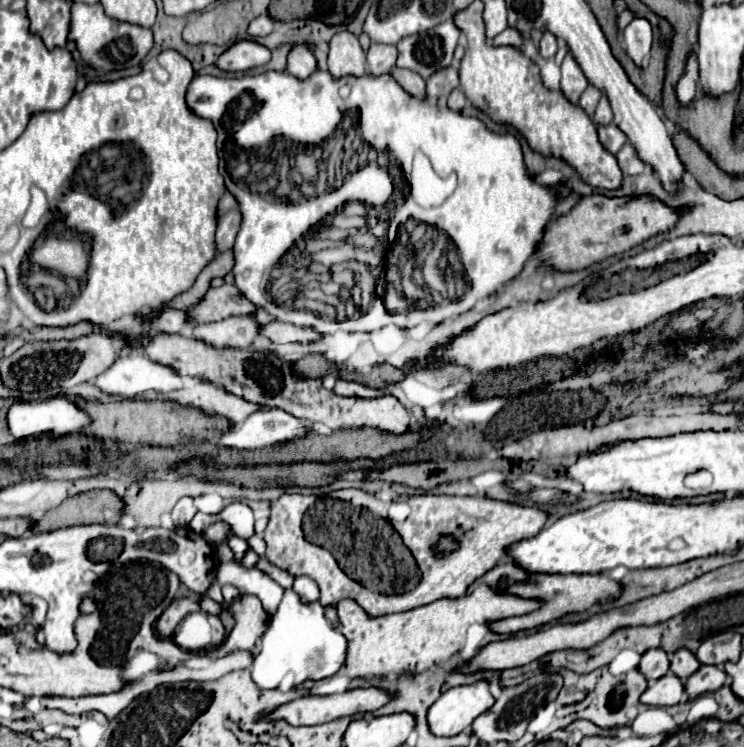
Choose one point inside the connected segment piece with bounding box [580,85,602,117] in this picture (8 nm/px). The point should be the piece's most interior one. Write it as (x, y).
(590, 97)

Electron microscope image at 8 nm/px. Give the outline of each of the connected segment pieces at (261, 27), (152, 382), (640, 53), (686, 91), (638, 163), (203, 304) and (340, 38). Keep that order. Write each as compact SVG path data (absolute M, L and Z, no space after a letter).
M264 13L264 15L258 15L252 23L250 23L250 27L248 27L248 33L252 35L252 37L264 37L264 35L268 35L268 33L272 33L272 29L274 29L274 19L268 15L268 13Z
M144 353L118 359L108 371L104 371L96 385L104 393L122 395L134 399L144 391L174 391L182 387L182 377L168 365L160 365Z
M634 17L620 33L618 41L624 43L628 57L640 68L647 68L653 42L652 25L644 17Z
M692 53L688 63L686 63L686 71L676 87L678 101L682 105L688 105L696 97L696 87L698 87L698 61L696 61L696 55Z
M626 141L626 143L624 143L624 147L616 153L616 159L618 159L618 165L620 165L622 173L628 173L628 175L638 175L638 173L642 173L642 169L644 169L642 159L638 157L636 149L634 149L628 141Z
M222 285L218 289L210 289L208 295L192 309L192 323L212 323L222 321L234 315L254 315L258 307L250 303L236 285Z
M340 31L330 41L328 71L334 77L340 75L364 75L366 53L358 43L358 37L350 31Z

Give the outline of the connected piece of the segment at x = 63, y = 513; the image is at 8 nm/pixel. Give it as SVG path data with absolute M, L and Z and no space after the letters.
M88 491L88 493L78 493L72 499L66 499L58 509L48 511L40 521L34 523L32 533L50 533L62 527L72 527L72 525L90 525L90 523L100 523L100 525L116 525L120 517L124 515L124 501L114 493L114 491Z

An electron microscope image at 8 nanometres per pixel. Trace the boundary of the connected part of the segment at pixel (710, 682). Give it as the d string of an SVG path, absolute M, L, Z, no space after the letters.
M700 665L698 671L694 671L688 681L684 683L684 691L690 701L704 693L718 691L726 681L726 673L716 665Z

